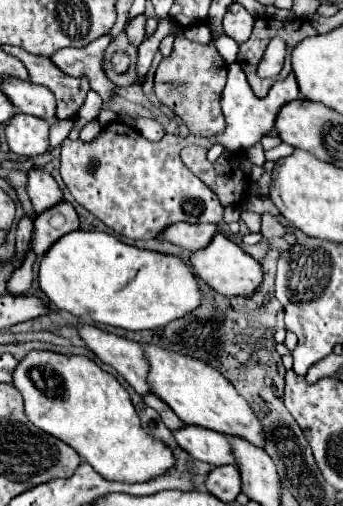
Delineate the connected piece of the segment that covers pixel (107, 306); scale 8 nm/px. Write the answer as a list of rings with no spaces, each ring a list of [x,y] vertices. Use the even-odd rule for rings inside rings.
[[[83,229],[51,245],[39,265],[39,287],[57,309],[129,331],[165,327],[201,301],[190,264],[179,257],[125,245],[105,231]]]

